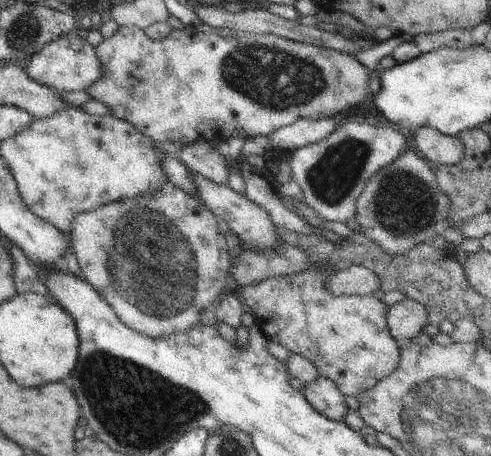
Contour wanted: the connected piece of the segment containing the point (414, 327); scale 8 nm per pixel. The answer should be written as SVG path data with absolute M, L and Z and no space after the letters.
M410 297L388 307L388 326L397 342L412 341L428 325L428 310Z

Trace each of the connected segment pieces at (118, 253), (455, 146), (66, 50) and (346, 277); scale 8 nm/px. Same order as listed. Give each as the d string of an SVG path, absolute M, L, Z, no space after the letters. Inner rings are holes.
M169 180L160 187L160 190L154 190L150 194L144 194L144 196L138 196L138 198L124 198L124 200L118 200L118 202L108 202L106 206L100 206L94 212L78 214L72 220L71 232L68 235L70 236L70 246L76 254L78 265L80 270L82 270L82 277L94 287L94 290L100 296L106 299L106 302L112 306L118 318L126 326L130 326L130 328L140 332L140 334L148 334L148 338L165 338L170 336L170 334L184 334L184 332L188 332L192 326L198 324L200 314L206 308L212 309L215 306L222 297L222 290L226 288L226 285L230 284L229 273L233 259L228 255L226 239L222 231L218 229L215 213L208 210L208 207L198 197L188 194L186 190L178 188Z
M430 127L415 129L410 146L433 166L458 164L465 154L465 146L459 136L448 136Z
M75 35L60 37L47 44L23 65L30 80L50 86L59 93L67 90L87 90L102 78L102 64L96 56L95 46Z
M352 265L339 269L328 278L328 292L336 295L374 297L381 288L381 280L365 265Z

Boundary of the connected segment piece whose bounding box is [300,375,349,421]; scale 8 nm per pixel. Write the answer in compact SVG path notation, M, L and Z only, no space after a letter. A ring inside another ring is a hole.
M319 375L318 379L304 384L304 389L300 392L306 396L308 404L320 414L325 414L326 418L344 421L346 411L349 409L346 406L345 394L342 394L329 378Z

